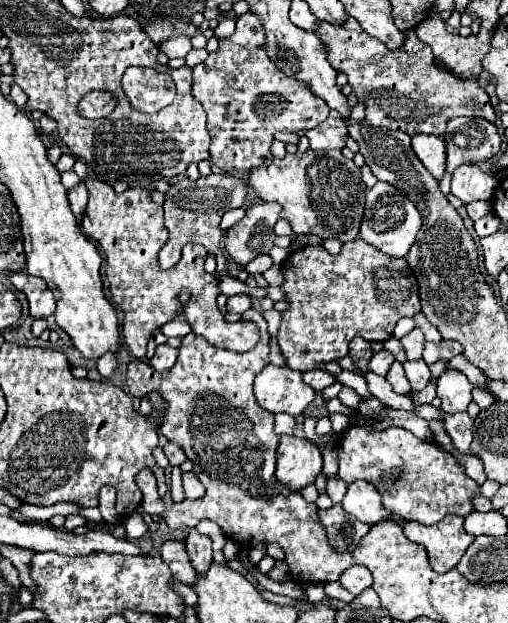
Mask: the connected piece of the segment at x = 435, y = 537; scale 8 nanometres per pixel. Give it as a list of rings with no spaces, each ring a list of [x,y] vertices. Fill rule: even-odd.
[[[445,516],[433,526],[423,526],[419,522],[405,522],[403,534],[425,546],[429,564],[435,572],[447,572],[457,566],[461,554],[469,548],[475,536],[467,534],[461,516]]]

